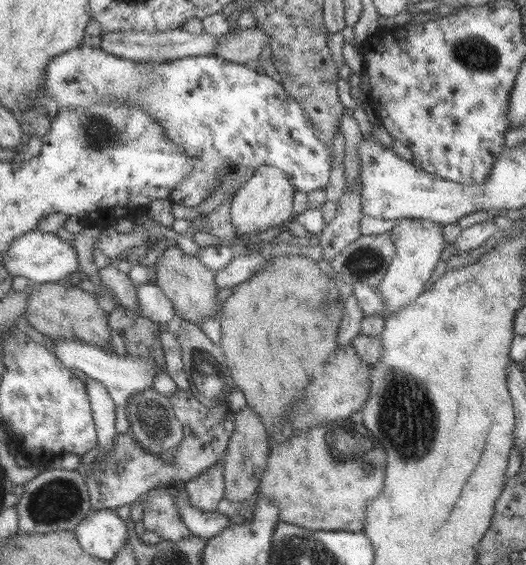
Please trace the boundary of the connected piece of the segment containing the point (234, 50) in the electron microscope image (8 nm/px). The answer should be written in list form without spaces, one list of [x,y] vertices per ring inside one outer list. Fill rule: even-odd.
[[[257,28],[243,29],[217,40],[214,57],[234,64],[246,65],[257,60],[262,46],[268,46],[269,37]]]

